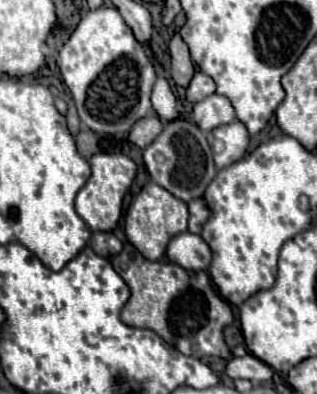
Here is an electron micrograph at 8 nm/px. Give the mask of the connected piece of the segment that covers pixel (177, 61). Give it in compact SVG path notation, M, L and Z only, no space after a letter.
M176 34L172 40L170 40L170 56L172 56L172 70L170 70L170 76L172 80L186 88L190 84L190 78L194 76L194 62L190 58L190 52L188 52L188 46L184 44L184 40Z

